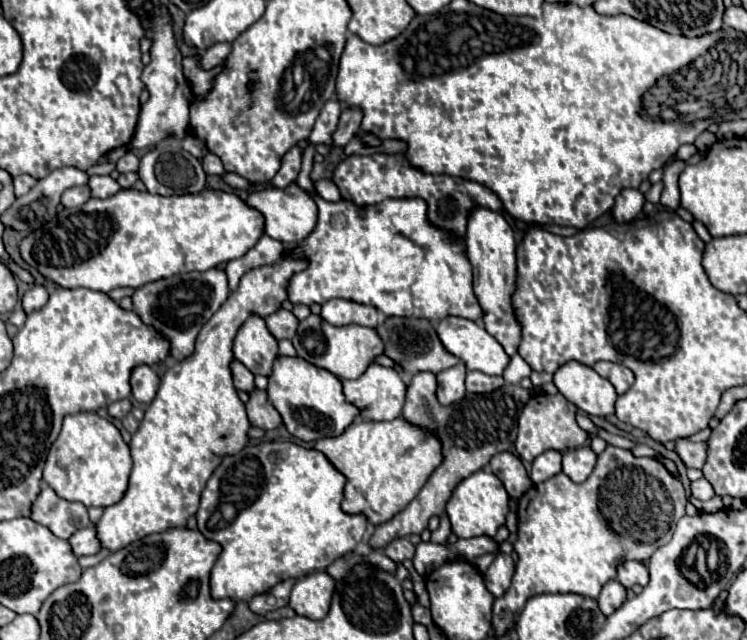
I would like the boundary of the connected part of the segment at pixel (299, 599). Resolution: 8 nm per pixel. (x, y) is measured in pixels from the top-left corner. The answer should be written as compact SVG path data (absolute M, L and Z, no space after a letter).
M324 571L308 573L300 577L298 583L294 585L290 595L290 607L302 617L320 621L326 617L330 609L332 593L334 593L334 581L330 575L326 575Z

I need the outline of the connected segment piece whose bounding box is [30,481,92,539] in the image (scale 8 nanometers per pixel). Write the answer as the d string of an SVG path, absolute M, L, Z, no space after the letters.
M42 481L42 491L34 501L30 517L36 523L48 527L60 539L68 539L74 531L92 525L88 519L88 511L82 503L58 497L54 489L48 487L44 481Z

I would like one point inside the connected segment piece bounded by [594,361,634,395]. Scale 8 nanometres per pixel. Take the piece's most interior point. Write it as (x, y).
(621, 377)

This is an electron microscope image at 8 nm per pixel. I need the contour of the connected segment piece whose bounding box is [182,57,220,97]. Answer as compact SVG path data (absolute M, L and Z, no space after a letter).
M186 57L184 59L184 75L190 81L192 93L196 97L202 97L206 91L210 91L210 83L214 81L214 75L220 71L220 67L214 67L210 71L204 71L198 67L198 57Z

